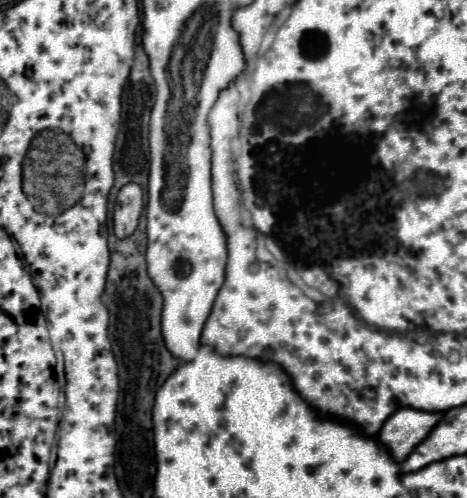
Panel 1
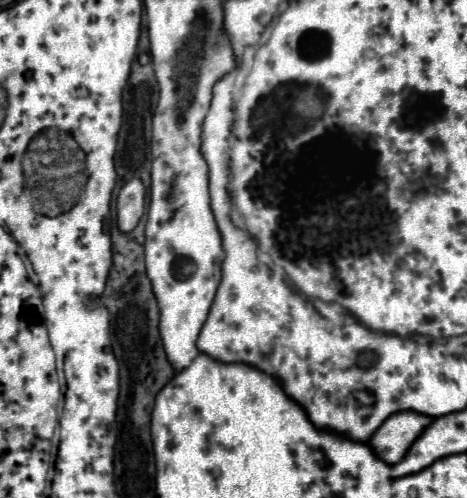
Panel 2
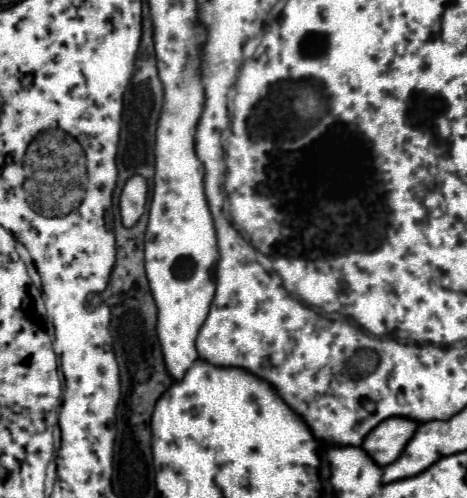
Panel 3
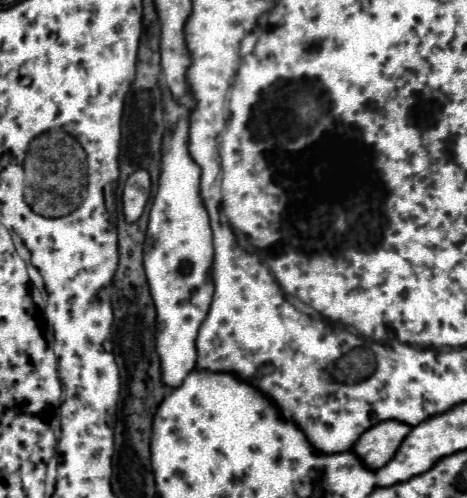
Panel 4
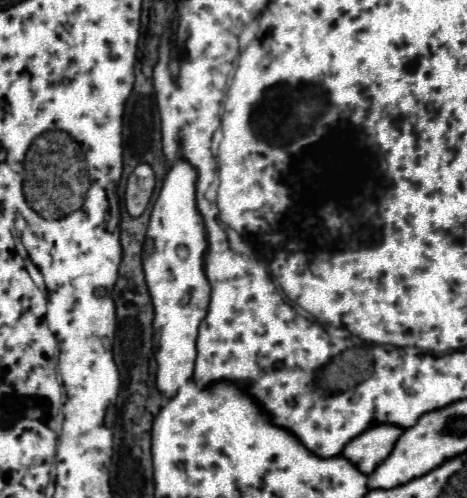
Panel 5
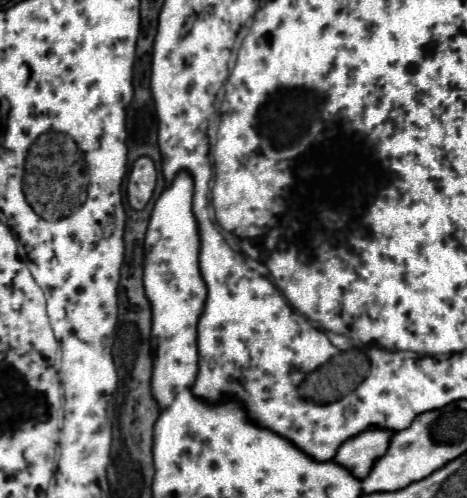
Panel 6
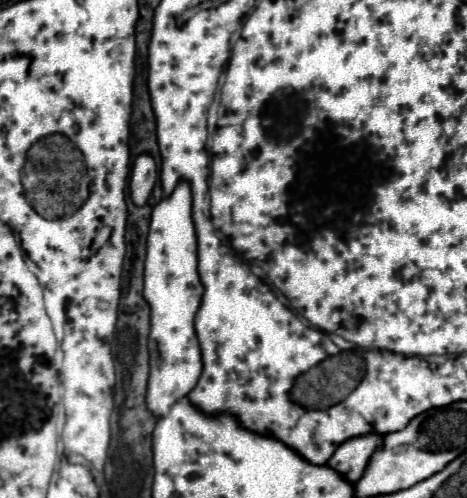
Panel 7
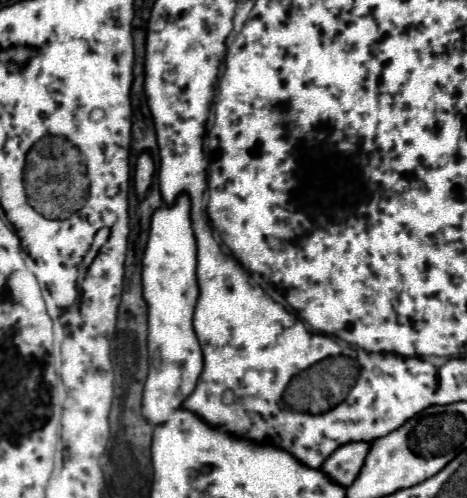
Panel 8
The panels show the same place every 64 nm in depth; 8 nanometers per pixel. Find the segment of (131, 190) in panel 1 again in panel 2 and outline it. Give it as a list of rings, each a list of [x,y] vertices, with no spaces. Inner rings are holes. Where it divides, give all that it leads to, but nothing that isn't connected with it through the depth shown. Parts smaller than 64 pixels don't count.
[[[130,180],[122,186],[118,194],[116,214],[118,214],[118,230],[128,234],[136,228],[140,216],[144,214],[144,186],[140,180]]]

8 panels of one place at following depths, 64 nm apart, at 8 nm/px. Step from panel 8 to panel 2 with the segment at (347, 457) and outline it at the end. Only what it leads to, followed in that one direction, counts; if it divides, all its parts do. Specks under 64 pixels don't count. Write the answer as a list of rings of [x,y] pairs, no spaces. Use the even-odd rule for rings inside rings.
[[[412,410],[392,414],[368,440],[374,452],[388,464],[398,464],[434,418]]]

